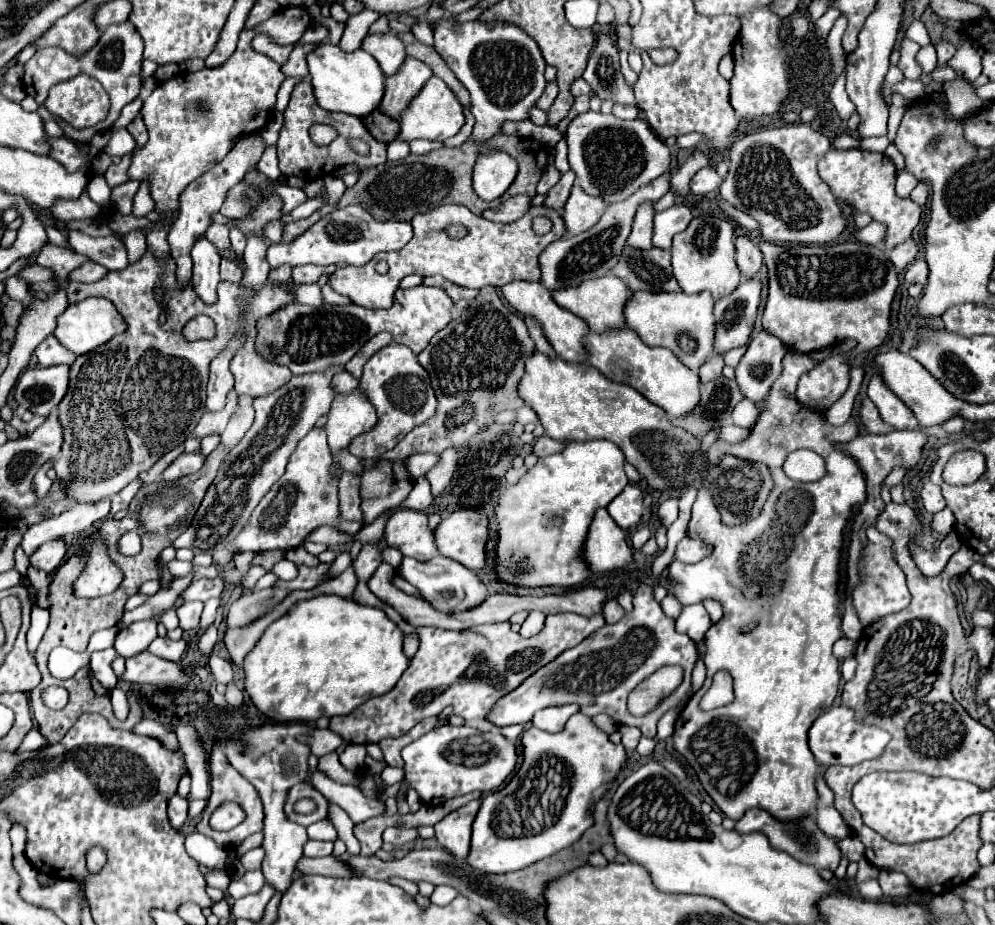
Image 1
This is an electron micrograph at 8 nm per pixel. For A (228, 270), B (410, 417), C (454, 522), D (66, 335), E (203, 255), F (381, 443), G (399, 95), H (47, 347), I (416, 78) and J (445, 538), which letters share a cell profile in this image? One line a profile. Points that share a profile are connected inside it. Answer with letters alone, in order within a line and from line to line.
A
B F
C J
D
E
G I
H

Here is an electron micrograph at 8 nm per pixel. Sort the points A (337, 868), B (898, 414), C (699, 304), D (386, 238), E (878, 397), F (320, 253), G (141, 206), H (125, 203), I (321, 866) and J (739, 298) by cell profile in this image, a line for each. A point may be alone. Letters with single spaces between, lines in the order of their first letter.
A I
B E
C
D F
G
H
J

